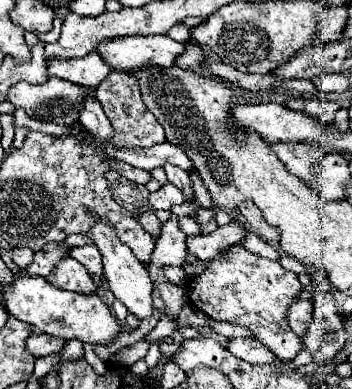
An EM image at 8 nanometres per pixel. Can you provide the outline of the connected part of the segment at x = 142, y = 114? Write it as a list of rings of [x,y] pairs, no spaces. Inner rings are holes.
[[[113,70],[95,90],[95,98],[103,104],[103,110],[113,126],[113,136],[109,140],[103,140],[103,142],[109,142],[111,146],[121,146],[121,148],[145,148],[145,146],[155,146],[155,144],[161,144],[165,142],[165,132],[163,132],[163,126],[157,122],[157,118],[145,108],[143,100],[141,100],[141,92],[139,92],[139,84],[133,76],[125,74],[125,72],[117,72]]]

